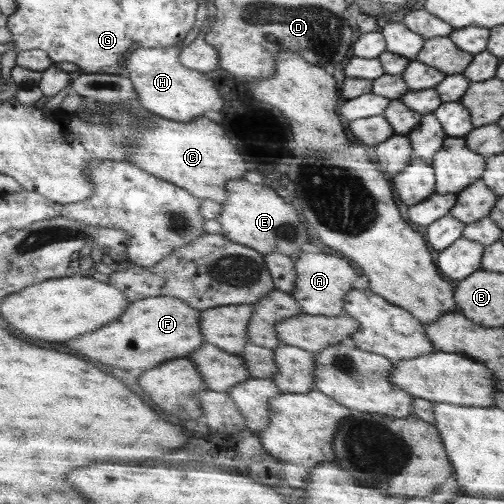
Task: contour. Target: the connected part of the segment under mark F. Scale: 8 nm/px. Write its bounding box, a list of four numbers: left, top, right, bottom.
[68,296,204,371]

